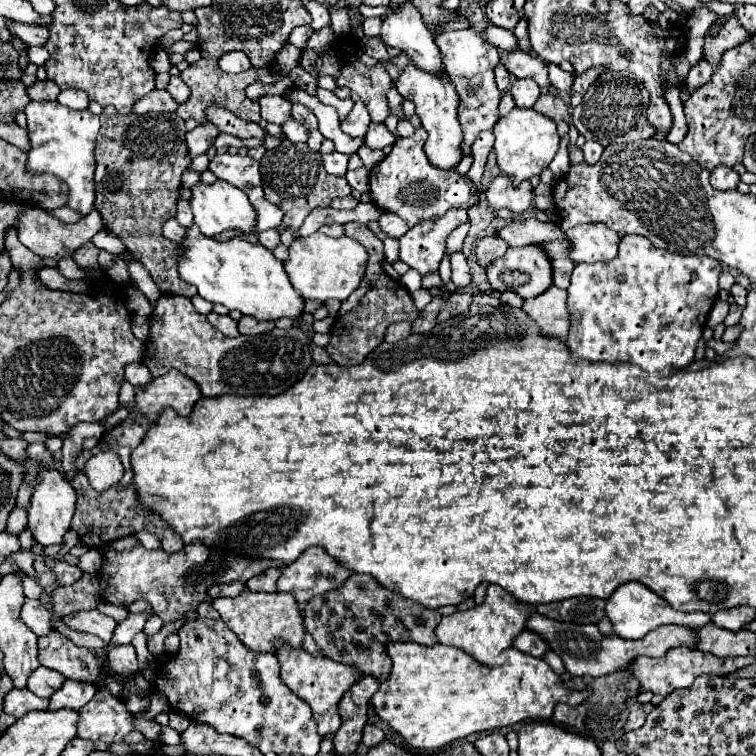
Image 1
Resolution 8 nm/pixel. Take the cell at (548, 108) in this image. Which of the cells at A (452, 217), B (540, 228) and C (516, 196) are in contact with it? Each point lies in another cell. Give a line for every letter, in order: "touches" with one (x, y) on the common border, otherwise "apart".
A: apart
B: apart
C: apart

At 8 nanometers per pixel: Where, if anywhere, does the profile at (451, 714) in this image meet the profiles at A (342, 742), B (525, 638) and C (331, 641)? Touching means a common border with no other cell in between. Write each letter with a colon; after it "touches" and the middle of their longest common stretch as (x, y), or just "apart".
A: touches (374, 692)
B: touches (525, 653)
C: touches (401, 640)

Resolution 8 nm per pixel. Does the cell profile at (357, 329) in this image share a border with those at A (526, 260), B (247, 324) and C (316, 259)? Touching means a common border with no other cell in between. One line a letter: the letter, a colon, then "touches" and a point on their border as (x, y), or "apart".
A: apart
B: apart
C: touches (363, 248)

